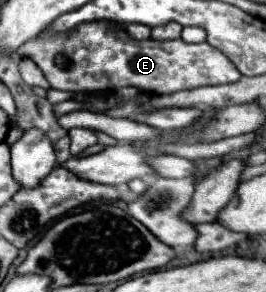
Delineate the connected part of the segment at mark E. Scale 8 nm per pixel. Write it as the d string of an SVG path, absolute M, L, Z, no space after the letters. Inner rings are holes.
M89 22L75 30L59 36L45 36L43 32L31 42L23 44L19 54L31 58L45 74L51 88L67 92L111 92L123 86L143 86L151 94L173 94L179 90L191 90L199 86L231 84L241 78L235 64L219 50L201 44L187 44L183 40L175 42L155 42L155 40L133 40L121 26L111 30L109 22ZM67 54L71 66L67 70L55 66L55 56Z

